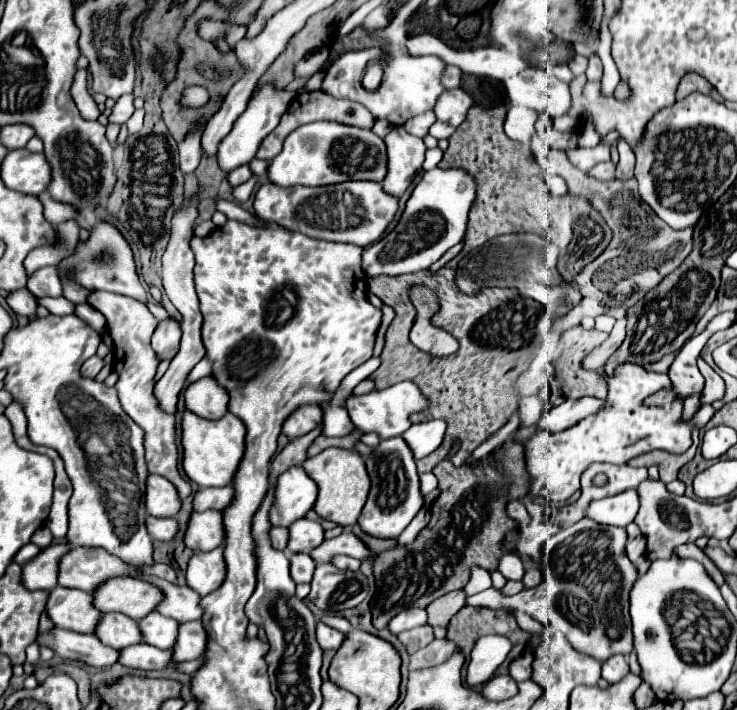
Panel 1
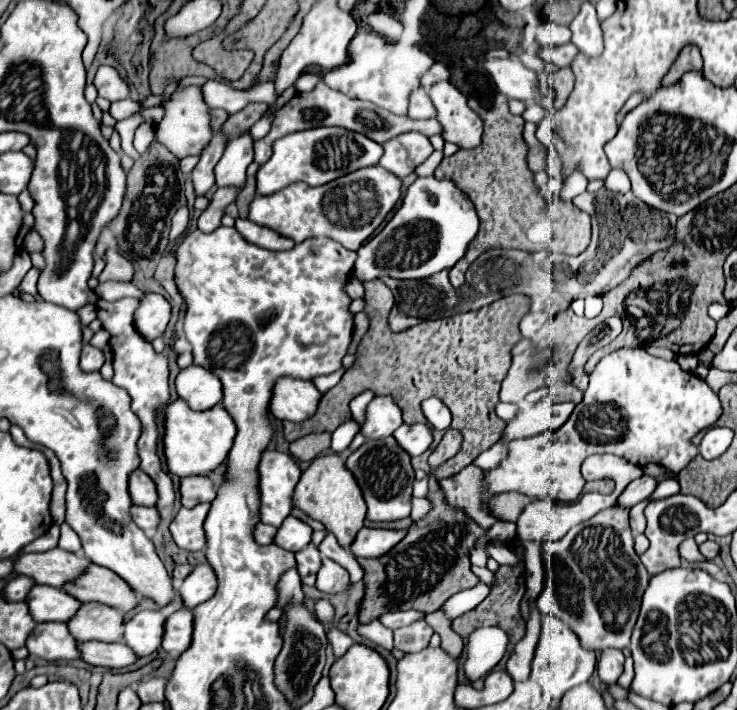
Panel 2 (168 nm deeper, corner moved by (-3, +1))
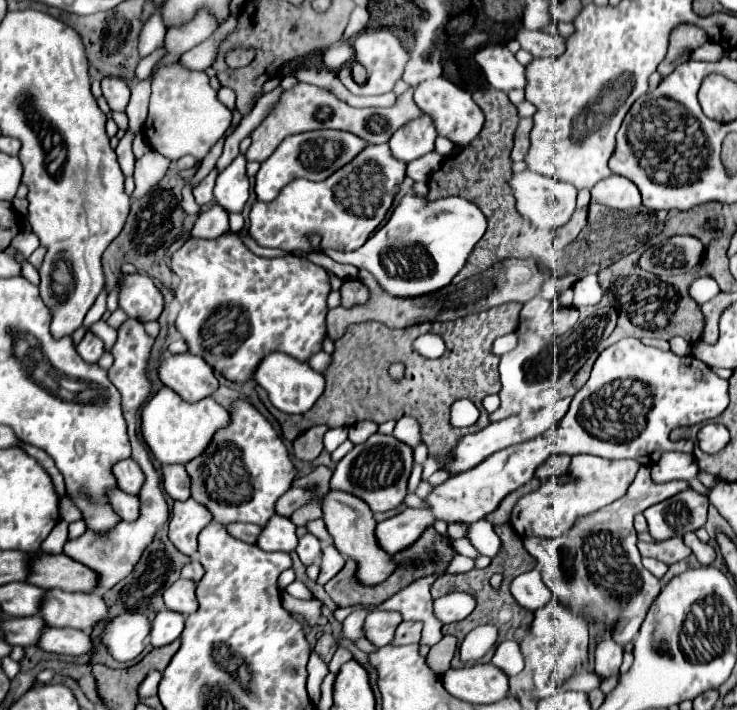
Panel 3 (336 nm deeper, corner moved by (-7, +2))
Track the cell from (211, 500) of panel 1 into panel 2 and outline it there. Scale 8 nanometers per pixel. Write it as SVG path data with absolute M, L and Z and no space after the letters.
M206 476L180 478L180 502L184 508L202 504L202 502L212 502L214 498L216 498L214 484Z

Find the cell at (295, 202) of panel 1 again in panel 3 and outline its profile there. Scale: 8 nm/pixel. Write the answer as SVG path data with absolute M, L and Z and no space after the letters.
M368 145L356 159L326 181L316 183L308 179L294 179L274 201L256 201L250 211L250 235L260 247L294 251L308 249L310 235L316 233L322 239L322 247L354 251L362 247L382 223L404 177L406 165L394 159L388 145Z

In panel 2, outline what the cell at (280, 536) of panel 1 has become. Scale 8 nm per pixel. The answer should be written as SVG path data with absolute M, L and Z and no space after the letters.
M258 522L258 524L254 526L254 540L256 540L258 544L272 544L274 532L276 532L274 526L268 526L268 524Z

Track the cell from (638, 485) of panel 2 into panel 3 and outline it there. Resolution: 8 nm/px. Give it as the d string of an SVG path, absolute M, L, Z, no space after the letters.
M666 453L662 455L662 459L658 463L652 465L652 479L654 483L668 483L674 479L682 479L692 483L692 487L696 491L700 491L704 495L706 487L702 483L698 483L698 465L694 455L688 453Z

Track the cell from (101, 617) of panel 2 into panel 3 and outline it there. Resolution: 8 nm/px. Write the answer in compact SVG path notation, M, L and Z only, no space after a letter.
M48 591L40 615L50 627L70 627L92 631L110 619L108 605L100 593L66 593Z

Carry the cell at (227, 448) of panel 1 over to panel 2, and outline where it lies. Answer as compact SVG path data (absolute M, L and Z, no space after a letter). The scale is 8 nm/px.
M178 398L164 408L164 456L168 470L176 476L210 474L214 468L218 468L218 464L228 458L234 436L236 424L222 406L196 412L190 410L182 398Z

